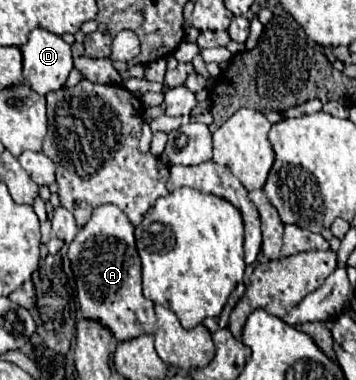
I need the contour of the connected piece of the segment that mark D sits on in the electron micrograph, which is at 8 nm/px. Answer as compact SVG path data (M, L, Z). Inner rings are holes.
M42 28L30 32L28 42L22 46L22 58L26 64L24 80L42 96L60 90L74 68L70 46Z

